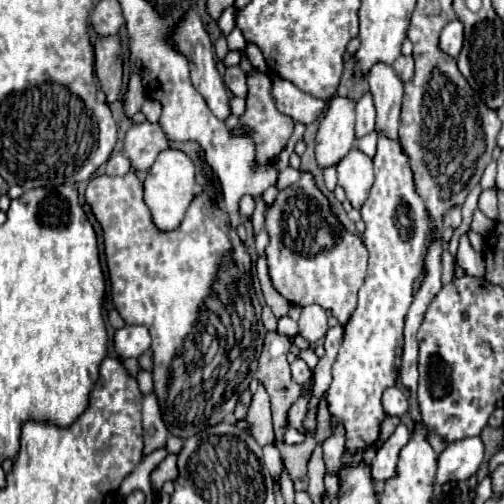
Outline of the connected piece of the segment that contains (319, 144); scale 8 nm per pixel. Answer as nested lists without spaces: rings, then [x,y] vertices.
[[[348,98],[330,100],[328,112],[316,136],[316,162],[324,170],[336,166],[354,144],[354,102]]]

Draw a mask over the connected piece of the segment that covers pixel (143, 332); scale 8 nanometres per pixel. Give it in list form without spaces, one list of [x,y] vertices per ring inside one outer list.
[[[124,326],[114,336],[114,348],[120,358],[138,358],[150,348],[150,334],[144,326]]]

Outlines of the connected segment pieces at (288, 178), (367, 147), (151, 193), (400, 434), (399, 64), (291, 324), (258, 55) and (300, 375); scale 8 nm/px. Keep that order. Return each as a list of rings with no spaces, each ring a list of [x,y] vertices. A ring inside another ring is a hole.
[[[288,167],[285,170],[279,172],[278,178],[277,178],[277,188],[279,190],[285,189],[292,184],[296,183],[300,179],[300,171],[296,170],[292,167]]]
[[[372,132],[372,134],[368,134],[368,136],[360,138],[360,140],[356,140],[356,148],[360,148],[366,156],[374,158],[374,154],[376,154],[376,132]]]
[[[168,148],[168,150],[160,152],[144,180],[144,202],[150,208],[152,222],[156,224],[156,228],[160,232],[176,230],[182,224],[184,212],[190,206],[194,196],[196,196],[196,178],[194,178],[192,160],[180,150]]]
[[[400,424],[394,434],[384,442],[384,446],[378,450],[370,470],[372,470],[372,478],[376,482],[386,482],[392,476],[396,476],[396,462],[398,462],[398,454],[400,450],[408,444],[410,440],[410,430]]]
[[[400,56],[400,58],[396,58],[392,68],[394,68],[396,76],[400,76],[402,82],[412,80],[412,76],[414,76],[414,60],[412,60],[412,56]]]
[[[288,316],[280,318],[280,320],[278,320],[277,332],[288,336],[288,338],[294,338],[294,336],[296,336],[296,322],[294,322],[292,318],[288,318]]]
[[[248,44],[246,46],[246,54],[248,54],[248,58],[250,58],[250,62],[252,62],[254,68],[258,68],[260,72],[268,72],[264,56],[262,56],[262,52],[260,52],[260,48],[256,44]]]
[[[296,358],[296,360],[292,362],[292,378],[294,378],[294,382],[298,382],[298,384],[304,384],[306,380],[312,378],[312,370],[308,368],[308,364],[306,364],[302,358]]]

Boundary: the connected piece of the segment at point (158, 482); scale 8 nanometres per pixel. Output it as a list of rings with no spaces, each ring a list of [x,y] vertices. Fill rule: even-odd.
[[[168,454],[168,456],[154,468],[154,472],[152,472],[152,476],[150,476],[154,490],[160,490],[162,484],[164,484],[164,480],[174,480],[174,478],[178,476],[176,460],[178,460],[176,454]]]

